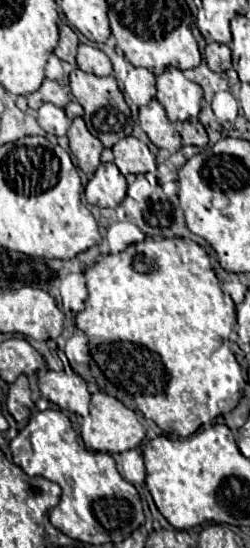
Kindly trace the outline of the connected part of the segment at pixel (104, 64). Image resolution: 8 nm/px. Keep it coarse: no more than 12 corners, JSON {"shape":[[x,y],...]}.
{"shape":[[79,45],[77,67],[97,77],[113,75],[109,57]]}

